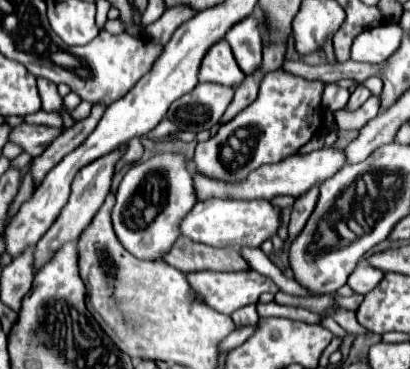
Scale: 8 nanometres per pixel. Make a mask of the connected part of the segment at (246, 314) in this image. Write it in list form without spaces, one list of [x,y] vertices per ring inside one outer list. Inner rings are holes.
[[[249,305],[249,307],[241,307],[237,309],[233,315],[231,315],[235,327],[243,327],[243,325],[255,325],[257,323],[257,311],[255,311],[255,305]]]

